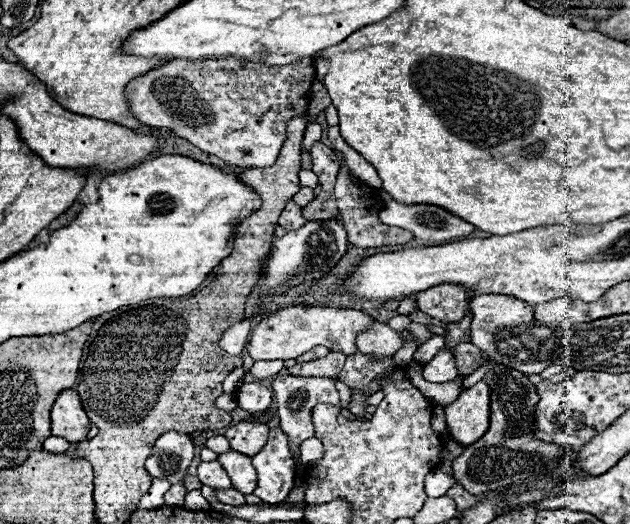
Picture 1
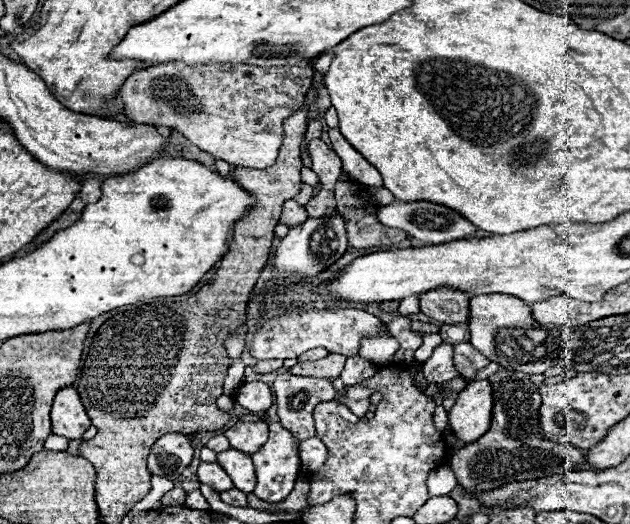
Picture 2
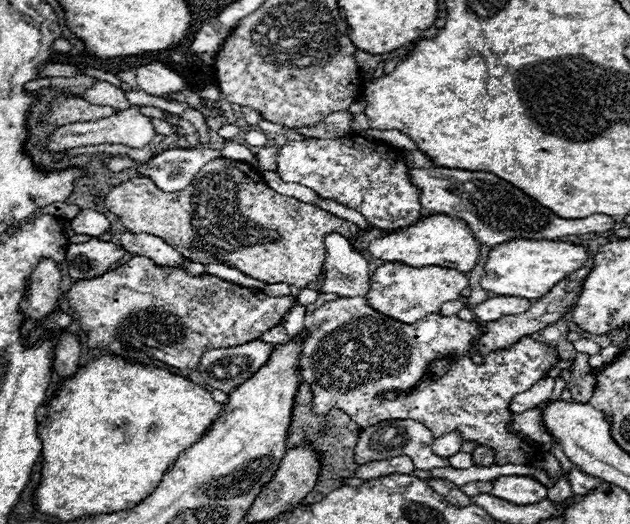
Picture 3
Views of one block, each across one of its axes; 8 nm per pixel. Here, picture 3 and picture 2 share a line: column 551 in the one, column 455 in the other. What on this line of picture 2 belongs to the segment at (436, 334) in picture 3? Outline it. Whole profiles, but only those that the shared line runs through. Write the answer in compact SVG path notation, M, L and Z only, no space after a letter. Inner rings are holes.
M460 342L454 346L454 366L462 378L474 378L488 364L490 360L480 356L480 352L476 352L476 348L472 348L470 342Z

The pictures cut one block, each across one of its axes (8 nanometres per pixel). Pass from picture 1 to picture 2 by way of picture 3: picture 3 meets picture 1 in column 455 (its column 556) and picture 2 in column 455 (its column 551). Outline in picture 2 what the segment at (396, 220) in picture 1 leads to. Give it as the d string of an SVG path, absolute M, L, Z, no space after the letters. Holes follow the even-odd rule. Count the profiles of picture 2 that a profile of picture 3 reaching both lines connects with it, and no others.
M416 200L416 202L392 202L384 208L378 208L378 222L390 228L398 228L404 230L406 234L410 234L412 238L418 238L426 244L444 244L444 242L452 242L452 240L460 240L460 238L468 238L470 234L474 234L478 228L468 222L464 216L460 216L456 210L446 208L442 204L434 204L434 202L426 202L426 200Z

